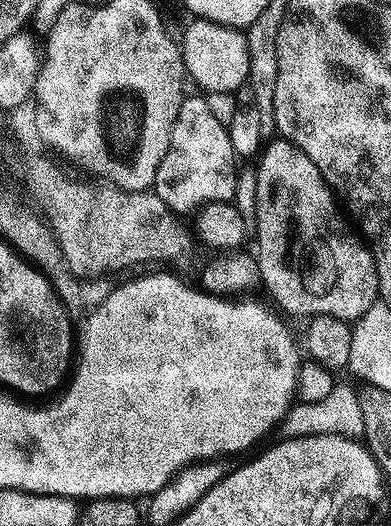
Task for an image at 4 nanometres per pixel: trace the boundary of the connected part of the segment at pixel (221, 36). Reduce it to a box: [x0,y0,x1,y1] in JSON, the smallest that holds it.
[181,18,249,95]

